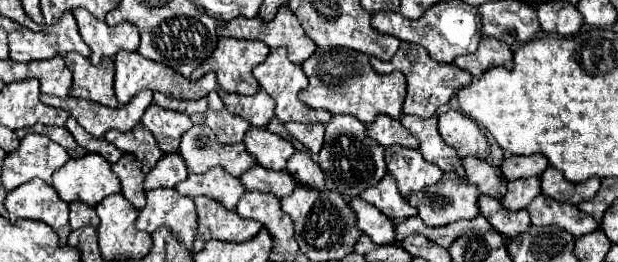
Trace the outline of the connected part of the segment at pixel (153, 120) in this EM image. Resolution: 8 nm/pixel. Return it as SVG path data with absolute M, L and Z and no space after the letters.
M151 104L143 114L143 126L151 130L163 154L173 154L179 150L181 136L193 126L191 118L179 112L161 110L157 104Z

